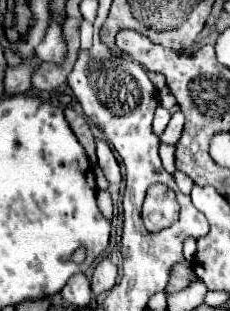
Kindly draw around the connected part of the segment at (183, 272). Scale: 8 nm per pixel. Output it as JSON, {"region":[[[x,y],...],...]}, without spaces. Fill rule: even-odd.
{"region":[[[179,262],[179,266],[175,266],[175,270],[171,270],[171,282],[167,284],[167,290],[165,294],[175,294],[175,292],[181,292],[183,288],[189,286],[189,274],[191,274],[191,266],[189,262]]]}

